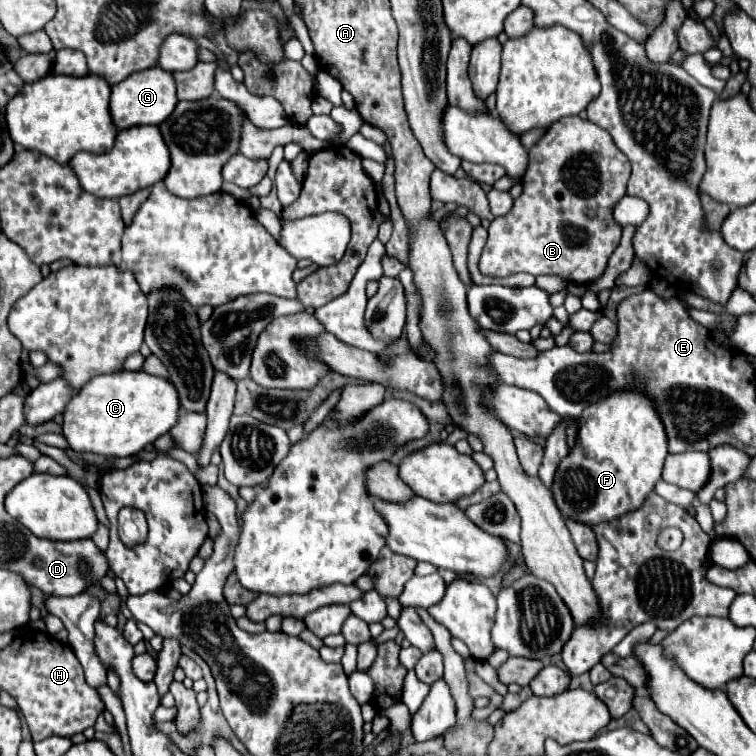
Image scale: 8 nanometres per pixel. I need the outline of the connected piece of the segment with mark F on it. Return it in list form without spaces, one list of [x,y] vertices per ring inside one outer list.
[[[618,390],[594,404],[582,416],[578,442],[558,466],[552,494],[558,510],[582,524],[614,520],[636,510],[660,480],[664,458],[668,456],[668,438],[652,404],[642,390]]]

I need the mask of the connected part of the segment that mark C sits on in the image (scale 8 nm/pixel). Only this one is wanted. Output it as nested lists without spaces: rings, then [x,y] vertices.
[[[114,372],[114,374],[100,374],[88,380],[78,394],[70,398],[66,410],[62,412],[62,434],[68,446],[74,452],[92,452],[106,458],[128,458],[144,450],[146,444],[152,444],[160,434],[166,434],[180,416],[180,400],[174,386],[158,376],[146,372]]]

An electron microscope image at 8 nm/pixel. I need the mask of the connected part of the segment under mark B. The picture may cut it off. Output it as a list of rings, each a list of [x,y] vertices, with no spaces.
[[[562,118],[562,122],[550,126],[544,136],[528,150],[530,164],[522,176],[524,192],[514,200],[512,210],[506,216],[494,218],[488,228],[488,242],[480,256],[480,272],[486,276],[510,276],[516,272],[528,272],[532,276],[554,274],[566,282],[588,286],[608,266],[608,260],[620,244],[622,226],[614,220],[612,210],[626,194],[630,178],[628,158],[614,146],[606,130],[590,124],[588,120]]]

